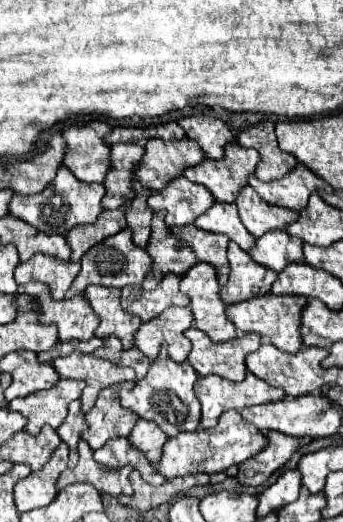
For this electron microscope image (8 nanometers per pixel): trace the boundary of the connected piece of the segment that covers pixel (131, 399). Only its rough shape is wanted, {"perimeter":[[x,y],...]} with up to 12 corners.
{"perimeter":[[163,345],[121,405],[169,437],[195,431],[197,371]]}

